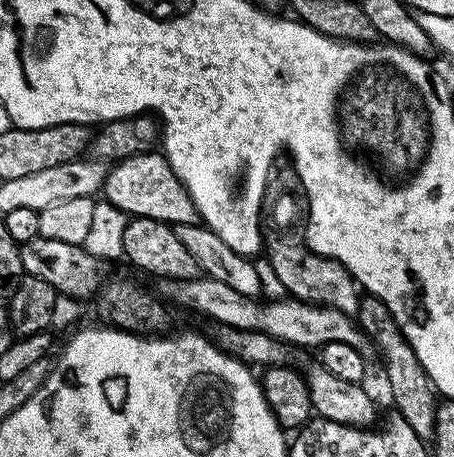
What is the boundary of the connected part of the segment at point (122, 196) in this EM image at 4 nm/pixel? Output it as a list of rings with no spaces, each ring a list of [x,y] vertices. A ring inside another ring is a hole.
[[[161,151],[138,152],[126,160],[119,160],[107,171],[106,182],[101,195],[114,208],[127,212],[127,217],[156,218],[171,226],[176,224],[197,224],[200,217],[188,190],[176,178],[172,166]]]

